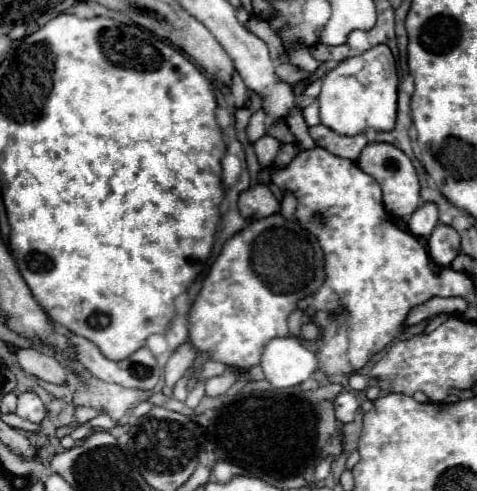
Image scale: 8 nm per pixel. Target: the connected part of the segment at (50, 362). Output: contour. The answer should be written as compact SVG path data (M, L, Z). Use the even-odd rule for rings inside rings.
M19 349L19 351L15 351L15 357L27 373L31 373L43 381L49 381L55 385L67 385L71 379L71 373L61 363L57 363L51 355L45 355L41 351Z

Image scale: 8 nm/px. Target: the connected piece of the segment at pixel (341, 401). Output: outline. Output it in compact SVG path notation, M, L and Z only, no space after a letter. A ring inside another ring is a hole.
M341 391L337 399L333 401L335 405L335 417L339 423L351 423L357 409L359 409L359 399L351 391Z

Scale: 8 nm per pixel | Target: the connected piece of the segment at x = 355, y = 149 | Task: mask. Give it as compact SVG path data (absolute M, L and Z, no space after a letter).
M317 125L311 129L315 129L315 141L319 141L319 147L327 149L333 155L351 159L351 161L357 161L363 147L367 145L367 135L343 137L343 135L337 135L335 131L329 131L329 127L325 125Z

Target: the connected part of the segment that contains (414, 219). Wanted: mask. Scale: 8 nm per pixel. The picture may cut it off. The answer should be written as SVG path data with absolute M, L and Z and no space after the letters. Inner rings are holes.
M425 203L409 217L409 231L417 237L429 237L433 227L439 223L439 211L435 203Z

